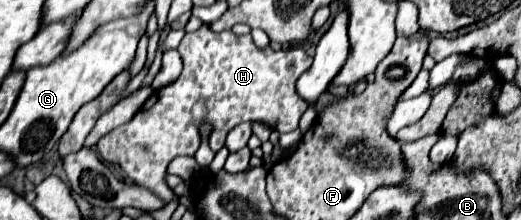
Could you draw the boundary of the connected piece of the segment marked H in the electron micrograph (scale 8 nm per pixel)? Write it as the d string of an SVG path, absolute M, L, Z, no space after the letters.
M204 24L196 32L190 32L182 38L178 52L184 60L184 70L172 84L154 90L152 96L146 100L146 104L136 112L136 116L102 136L96 144L98 156L104 162L120 164L122 170L130 180L134 180L138 186L152 190L160 200L169 203L179 199L172 189L164 182L164 174L167 174L167 167L170 160L176 156L194 156L200 146L200 126L210 124L212 132L208 138L208 144L214 152L218 152L224 146L226 134L240 122L254 120L270 126L272 130L278 130L280 134L292 132L298 128L300 116L306 112L308 104L296 94L296 80L302 72L306 72L312 66L312 58L300 48L288 48L288 50L272 50L272 48L256 48L252 42L252 36L236 36L230 30L224 32L210 32L210 28Z

